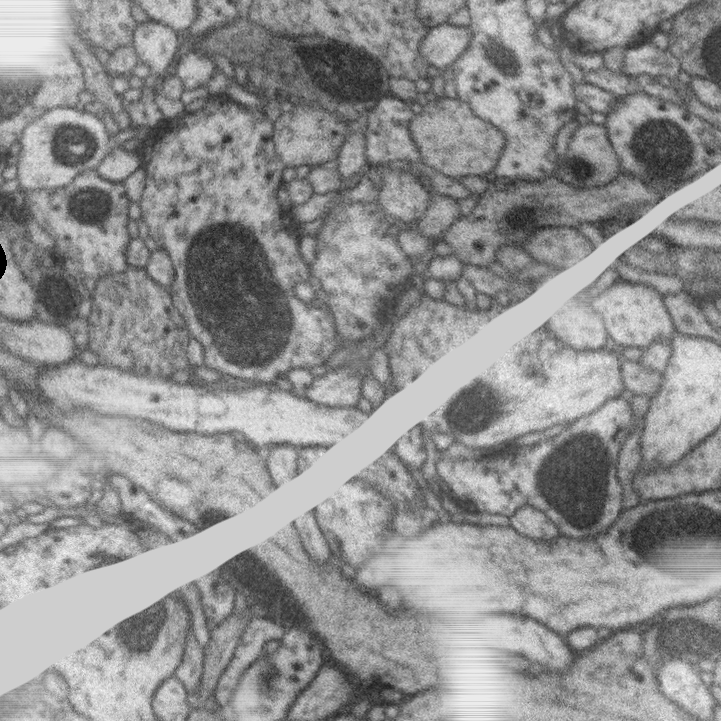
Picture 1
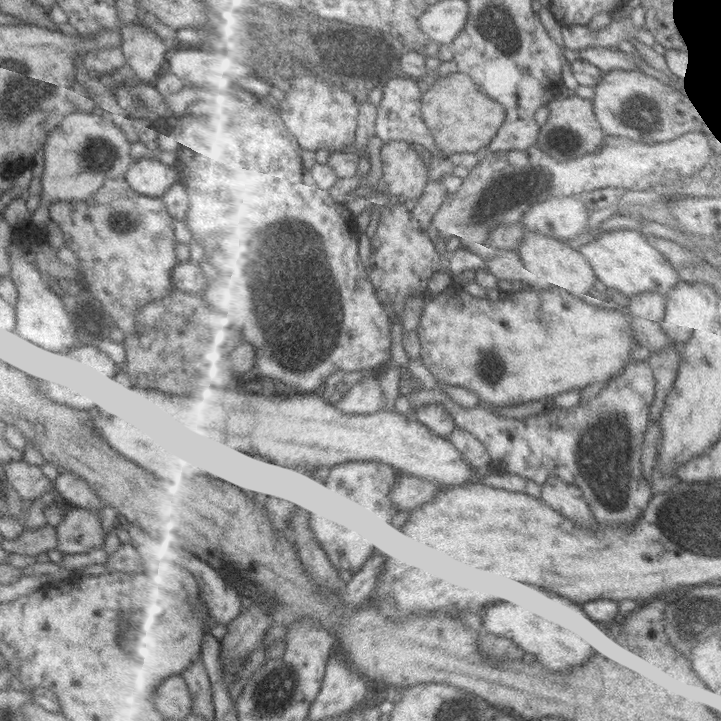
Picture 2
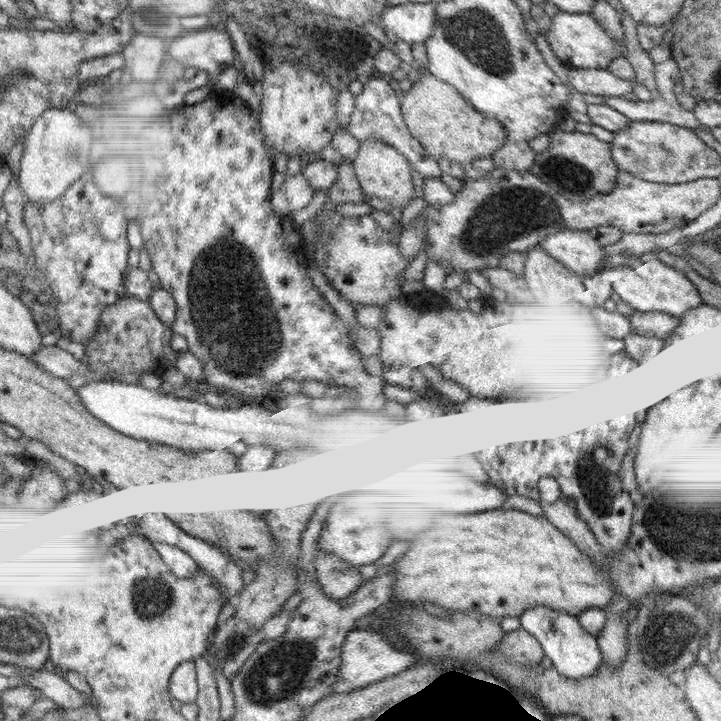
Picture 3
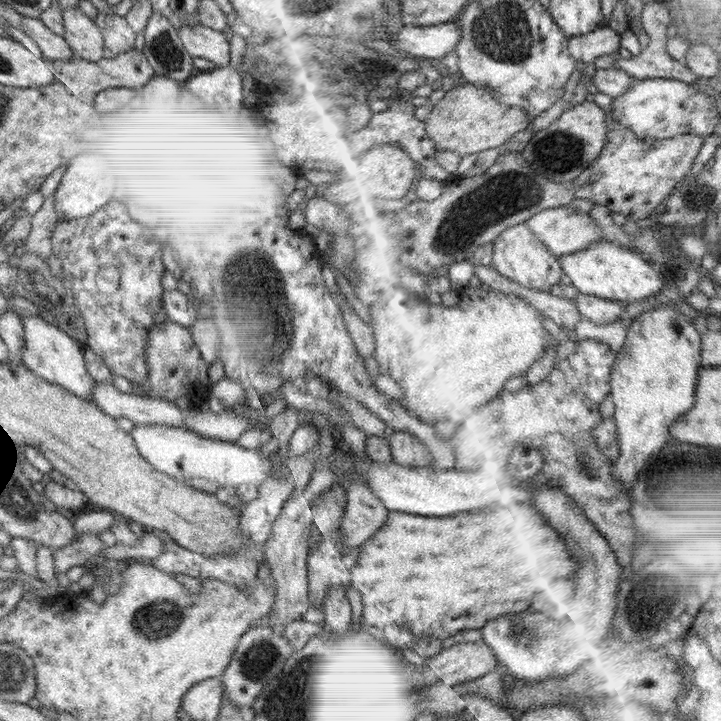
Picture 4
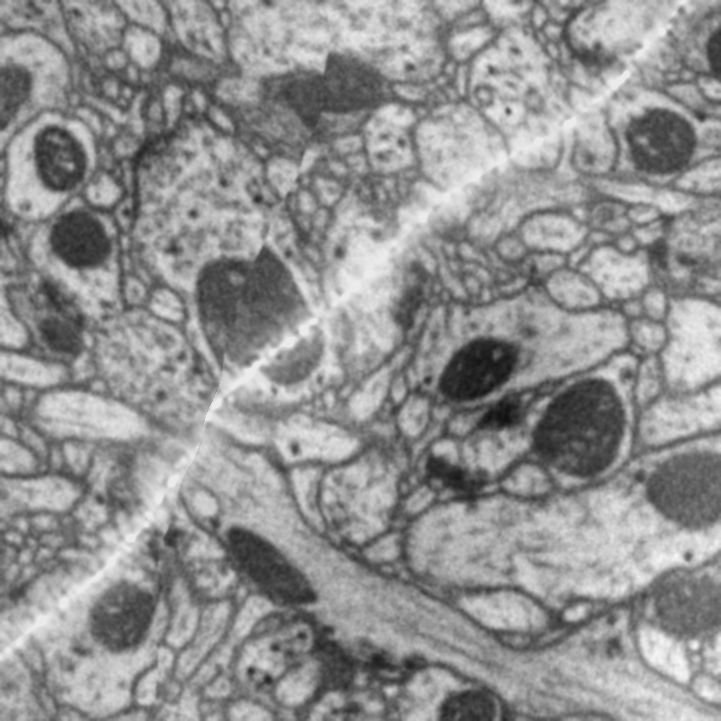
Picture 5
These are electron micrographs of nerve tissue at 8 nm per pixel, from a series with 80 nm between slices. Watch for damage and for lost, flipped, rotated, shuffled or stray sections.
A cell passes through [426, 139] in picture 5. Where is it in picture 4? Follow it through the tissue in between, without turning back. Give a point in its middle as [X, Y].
[463, 119]

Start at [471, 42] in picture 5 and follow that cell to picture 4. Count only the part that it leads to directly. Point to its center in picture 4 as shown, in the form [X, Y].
[436, 42]

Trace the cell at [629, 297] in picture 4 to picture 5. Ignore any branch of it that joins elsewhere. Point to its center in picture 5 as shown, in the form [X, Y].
[621, 276]

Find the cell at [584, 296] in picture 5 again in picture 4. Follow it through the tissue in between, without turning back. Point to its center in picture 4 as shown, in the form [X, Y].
[516, 254]

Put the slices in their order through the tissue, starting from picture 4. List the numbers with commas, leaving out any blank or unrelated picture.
4, 3, 2, 1, 5

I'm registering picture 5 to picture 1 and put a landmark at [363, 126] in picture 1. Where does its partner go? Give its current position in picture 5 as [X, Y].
[366, 136]

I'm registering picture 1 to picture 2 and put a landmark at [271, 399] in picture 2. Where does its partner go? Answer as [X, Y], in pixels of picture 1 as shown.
[233, 384]

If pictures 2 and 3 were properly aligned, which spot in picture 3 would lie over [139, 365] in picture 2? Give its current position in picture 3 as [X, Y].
[93, 359]

